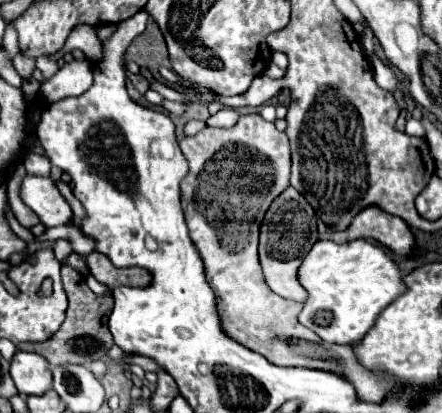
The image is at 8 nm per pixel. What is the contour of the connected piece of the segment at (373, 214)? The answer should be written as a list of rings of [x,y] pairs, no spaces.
[[[378,205],[364,207],[348,225],[346,231],[342,231],[344,239],[376,239],[382,245],[390,247],[396,253],[408,255],[414,247],[414,237],[408,229],[408,225],[402,219],[396,219],[394,215],[382,211]]]

